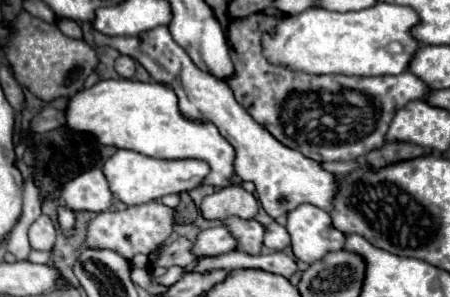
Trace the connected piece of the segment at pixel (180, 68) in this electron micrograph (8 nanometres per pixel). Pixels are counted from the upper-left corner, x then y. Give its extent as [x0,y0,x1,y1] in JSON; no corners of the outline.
[97,26,335,218]

